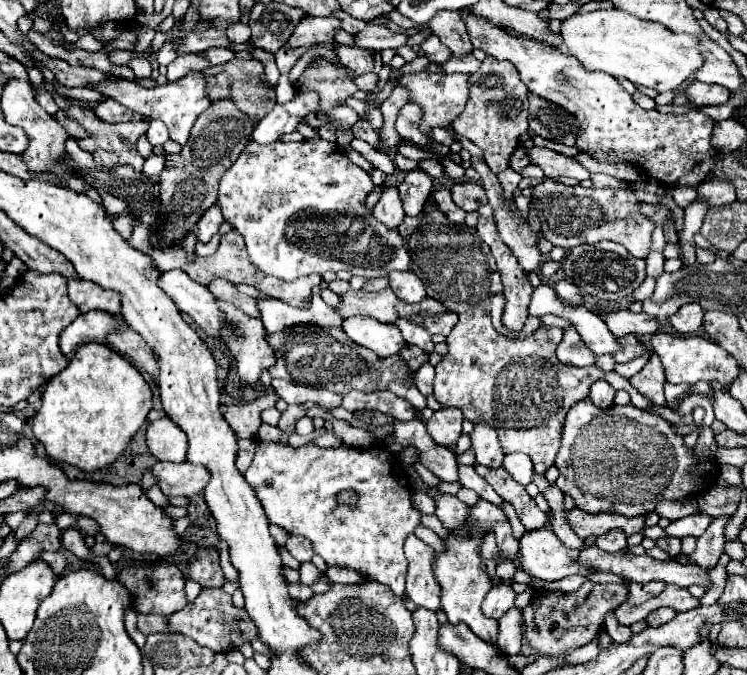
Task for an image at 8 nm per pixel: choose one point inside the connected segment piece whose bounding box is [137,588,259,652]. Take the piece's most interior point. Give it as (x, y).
(212, 620)

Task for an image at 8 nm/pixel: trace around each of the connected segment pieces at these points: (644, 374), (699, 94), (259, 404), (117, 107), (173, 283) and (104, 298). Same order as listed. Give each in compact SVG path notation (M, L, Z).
M653 352L649 362L643 366L641 372L637 372L631 380L631 386L637 388L647 400L665 406L665 396L663 396L663 384L665 384L665 372L663 366L657 358L657 354Z
M697 80L685 90L685 94L695 104L727 104L727 100L731 98L731 92L725 86L703 84Z
M265 394L261 398L257 398L255 402L247 404L247 406L229 406L225 408L223 416L227 420L227 424L233 428L237 438L255 438L257 430L261 426L261 418L259 414L265 408L275 406L277 394Z
M107 98L107 102L97 104L95 106L95 114L105 120L105 122L129 122L129 120L141 120L139 114L131 112L129 108L121 106L119 102L113 102L111 98Z
M167 270L159 274L159 288L173 298L177 308L189 314L207 334L219 336L223 326L223 312L215 304L215 296L207 286L191 280L183 270Z
M69 278L69 298L81 312L103 310L115 316L121 310L117 294L109 290L101 290L93 282L87 282L81 278Z

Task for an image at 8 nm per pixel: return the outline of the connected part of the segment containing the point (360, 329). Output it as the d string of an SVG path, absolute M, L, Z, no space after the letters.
M349 318L343 320L343 332L359 346L373 350L377 356L393 356L405 346L405 340L395 324L381 324L375 318Z

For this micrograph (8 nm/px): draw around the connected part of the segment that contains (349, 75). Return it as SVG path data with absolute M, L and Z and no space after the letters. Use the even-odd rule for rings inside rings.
M317 60L317 64L317 68L309 68L301 74L297 86L317 90L321 94L321 106L325 110L353 96L353 92L357 90L357 86L353 84L353 70L335 68L325 60Z

